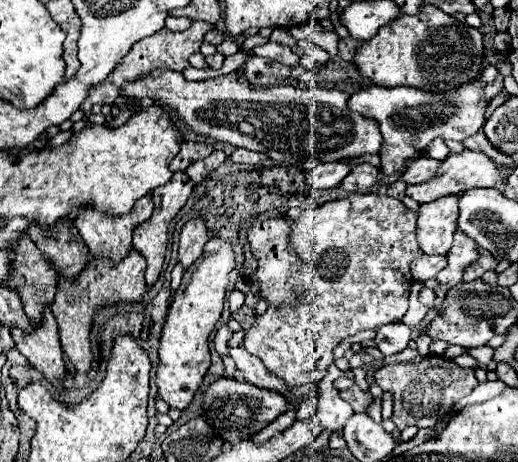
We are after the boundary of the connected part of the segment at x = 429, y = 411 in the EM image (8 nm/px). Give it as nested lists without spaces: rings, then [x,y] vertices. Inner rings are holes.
[[[425,357],[419,363],[397,363],[383,365],[373,375],[375,383],[393,393],[393,417],[397,429],[405,429],[407,425],[415,427],[433,427],[461,397],[469,395],[473,387],[477,387],[475,371],[463,369],[455,361],[445,361],[443,357]]]

